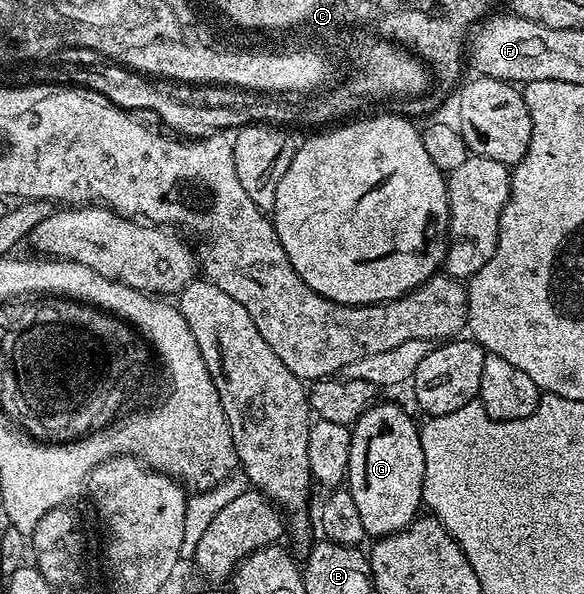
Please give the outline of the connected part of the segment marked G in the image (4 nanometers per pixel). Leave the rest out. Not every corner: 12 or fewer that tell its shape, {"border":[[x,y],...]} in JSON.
{"border":[[373,403],[351,425],[347,487],[369,538],[423,508],[418,421]]}

